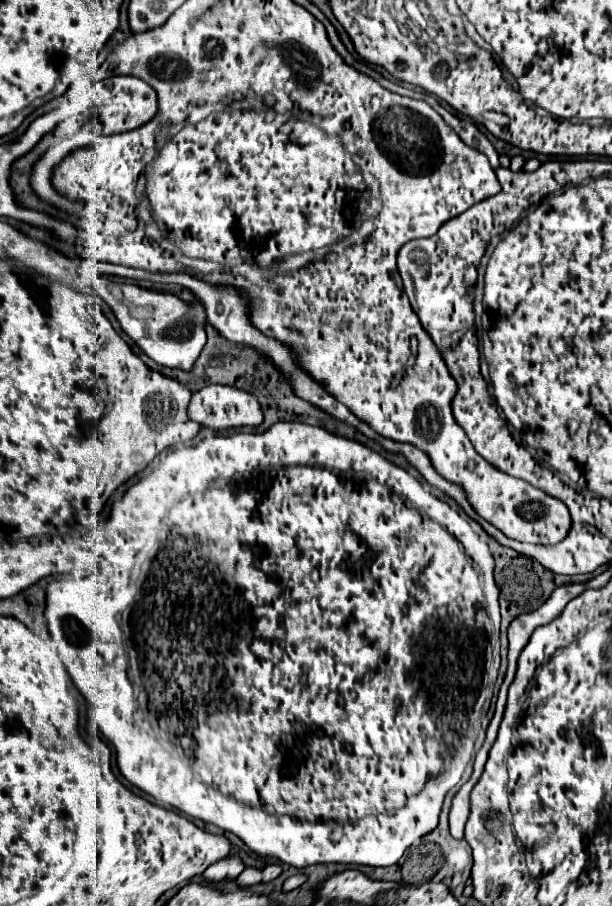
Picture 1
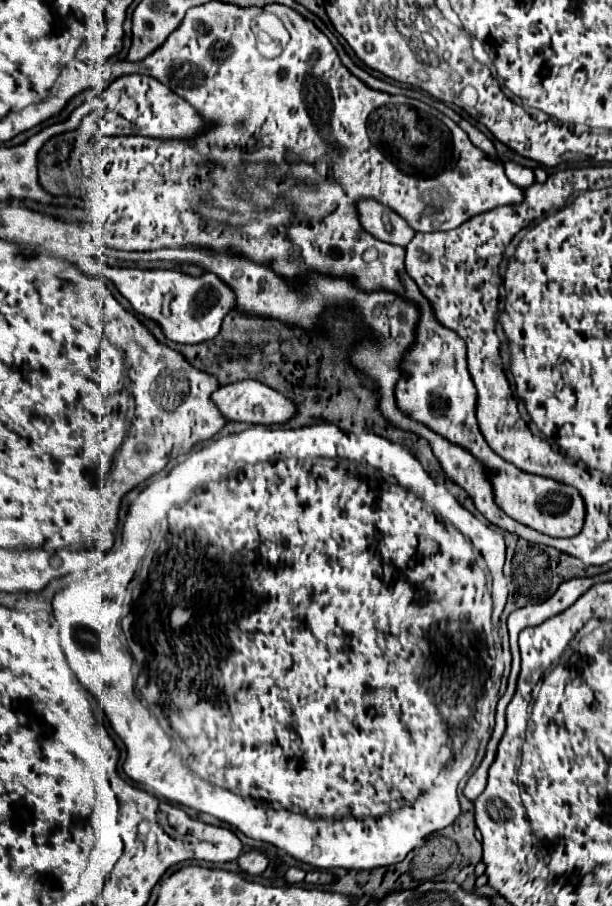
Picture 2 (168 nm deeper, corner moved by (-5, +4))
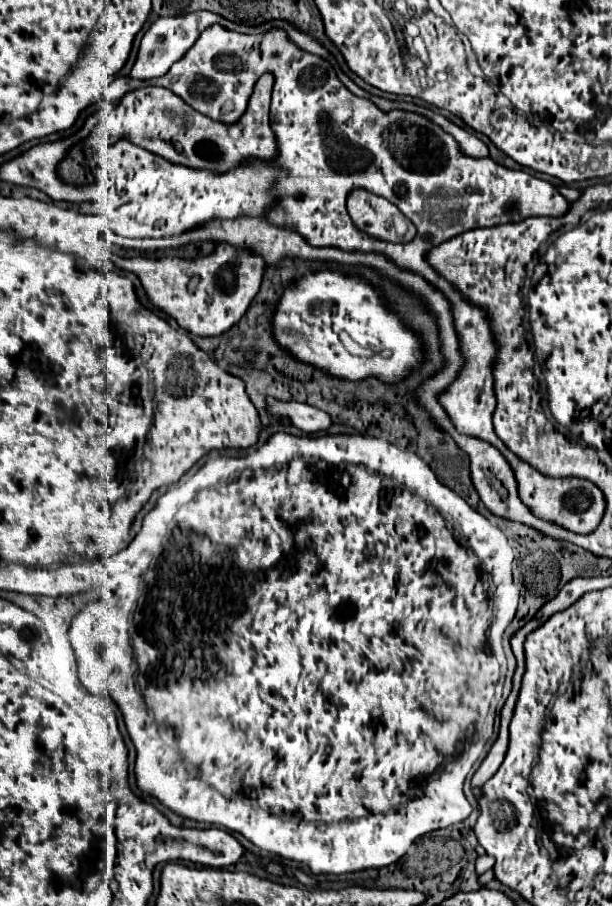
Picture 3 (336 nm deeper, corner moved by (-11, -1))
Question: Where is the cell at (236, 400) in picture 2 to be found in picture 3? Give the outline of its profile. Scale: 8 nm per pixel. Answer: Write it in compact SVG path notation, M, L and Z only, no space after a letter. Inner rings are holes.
M271 401L271 415L275 419L279 417L289 417L291 423L305 431L305 433L317 433L317 431L327 431L331 427L331 417L307 403L281 403L281 401Z

